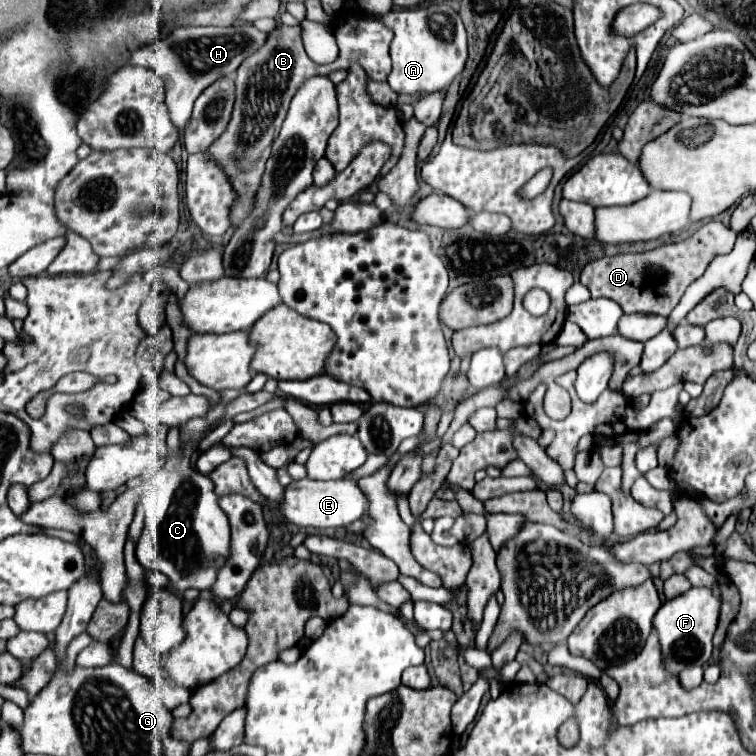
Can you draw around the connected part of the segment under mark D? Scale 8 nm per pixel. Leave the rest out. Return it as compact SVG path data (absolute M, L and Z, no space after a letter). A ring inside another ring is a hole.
M709 220L703 224L693 236L667 244L661 248L655 248L645 254L617 254L617 256L605 256L599 260L589 262L581 270L581 284L585 284L591 292L593 298L609 298L615 300L625 314L659 314L659 316L669 316L671 310L679 304L685 288L697 280L711 258L719 254L727 254L733 250L733 244L737 240L737 234L729 230L721 220ZM647 264L653 264L667 274L663 276L645 276L643 270Z

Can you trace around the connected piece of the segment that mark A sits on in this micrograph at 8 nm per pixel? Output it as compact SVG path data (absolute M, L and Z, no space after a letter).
M431 4L419 10L391 10L377 18L393 30L393 70L387 82L397 94L445 90L463 70L467 60L467 34L461 16L449 4Z

